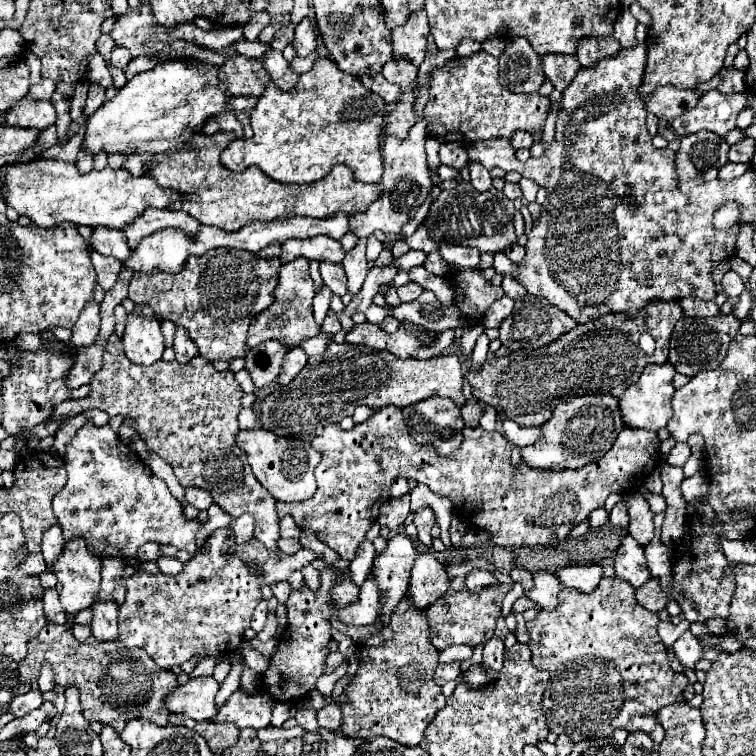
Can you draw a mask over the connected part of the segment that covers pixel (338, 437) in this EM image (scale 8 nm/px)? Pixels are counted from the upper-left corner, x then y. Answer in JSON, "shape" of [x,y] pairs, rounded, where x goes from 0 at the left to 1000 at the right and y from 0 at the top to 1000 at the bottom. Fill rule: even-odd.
{"shape":[[[508,537],[495,542],[495,548],[481,558],[471,561],[466,569],[452,569],[446,560],[437,560],[423,577],[413,582],[413,593],[418,593],[426,601],[426,611],[418,619],[421,632],[421,648],[415,659],[402,664],[386,664],[386,667],[365,667],[368,683],[386,683],[392,696],[399,701],[415,704],[423,714],[431,714],[431,720],[450,733],[455,741],[466,741],[471,733],[471,725],[481,717],[487,698],[495,690],[495,669],[503,664],[513,664],[513,648],[524,630],[548,632],[550,638],[563,640],[571,651],[590,656],[598,661],[606,680],[611,680],[614,688],[619,688],[624,696],[643,701],[648,714],[656,722],[735,722],[741,720],[751,704],[778,685],[778,680],[796,669],[799,661],[810,651],[831,651],[831,646],[839,640],[852,638],[852,624],[857,630],[860,622],[865,622],[870,611],[870,593],[873,582],[865,569],[836,569],[825,566],[810,593],[788,611],[775,614],[767,622],[743,622],[743,624],[720,624],[720,622],[704,622],[698,619],[698,627],[688,627],[683,632],[677,614],[675,614],[675,598],[677,590],[661,571],[643,571],[640,566],[619,566],[611,571],[611,587],[603,598],[595,603],[579,603],[571,590],[558,590],[540,574],[537,558],[529,550],[529,540],[524,537]]]}

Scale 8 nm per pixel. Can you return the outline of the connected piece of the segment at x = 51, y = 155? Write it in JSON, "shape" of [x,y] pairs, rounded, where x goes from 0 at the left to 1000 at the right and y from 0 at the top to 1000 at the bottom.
{"shape":[[[111,167],[106,169],[106,175],[90,188],[90,190],[74,190],[69,196],[63,196],[58,204],[53,204],[50,209],[63,209],[63,212],[85,212],[85,214],[101,214],[103,206],[103,190],[106,190],[106,180],[111,177]]]}

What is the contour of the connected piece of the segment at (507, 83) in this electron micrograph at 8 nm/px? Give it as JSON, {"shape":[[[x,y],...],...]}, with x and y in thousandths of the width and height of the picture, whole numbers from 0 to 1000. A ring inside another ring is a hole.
{"shape":[[[675,50],[661,74],[661,111],[683,124],[712,122],[722,98],[714,74],[693,50]]]}

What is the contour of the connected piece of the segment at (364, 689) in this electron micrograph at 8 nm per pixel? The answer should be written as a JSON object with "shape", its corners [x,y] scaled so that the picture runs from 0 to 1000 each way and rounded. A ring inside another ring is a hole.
{"shape":[[[532,794],[526,807],[519,810],[513,831],[521,833],[521,844],[511,847],[505,854],[471,854],[476,884],[455,915],[463,921],[463,929],[452,931],[455,952],[450,968],[460,976],[495,979],[500,974],[511,974],[534,987],[553,987],[566,955],[590,926],[582,907],[574,902],[579,860],[571,857],[566,847],[563,807],[545,804],[540,794]]]}

